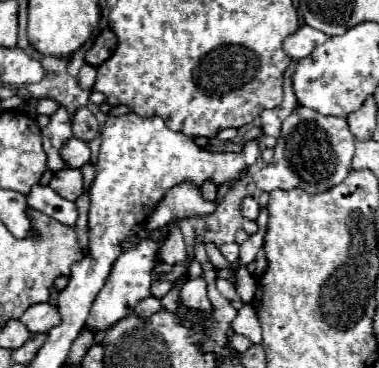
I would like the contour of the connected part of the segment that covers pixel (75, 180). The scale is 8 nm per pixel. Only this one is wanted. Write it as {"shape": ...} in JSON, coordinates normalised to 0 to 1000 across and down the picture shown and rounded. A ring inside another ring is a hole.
{"shape":[[[161,462],[161,467],[145,467],[140,489],[129,495],[129,505],[172,543],[187,543],[198,549],[219,522],[224,522],[224,500],[219,500],[219,473],[214,462]]]}

